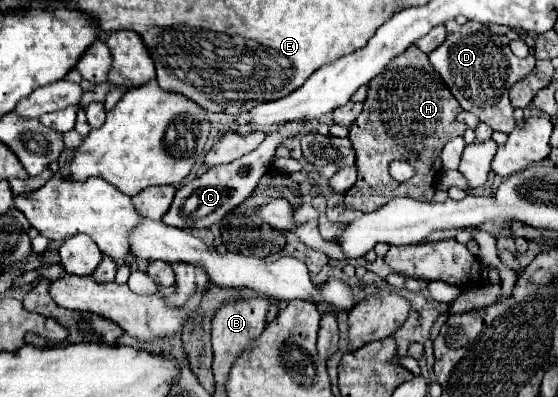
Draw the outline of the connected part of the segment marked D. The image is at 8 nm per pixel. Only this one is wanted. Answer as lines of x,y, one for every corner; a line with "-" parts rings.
448,20
446,30
446,40
428,54
430,66
438,72
438,76
442,76
452,96
464,110
472,112
494,130
510,134
516,128
516,122
514,108
508,100
508,90
514,82
534,70
536,58
532,54
526,58
514,56
506,40
492,34
488,26
480,22
466,22
464,26
460,26
456,20

